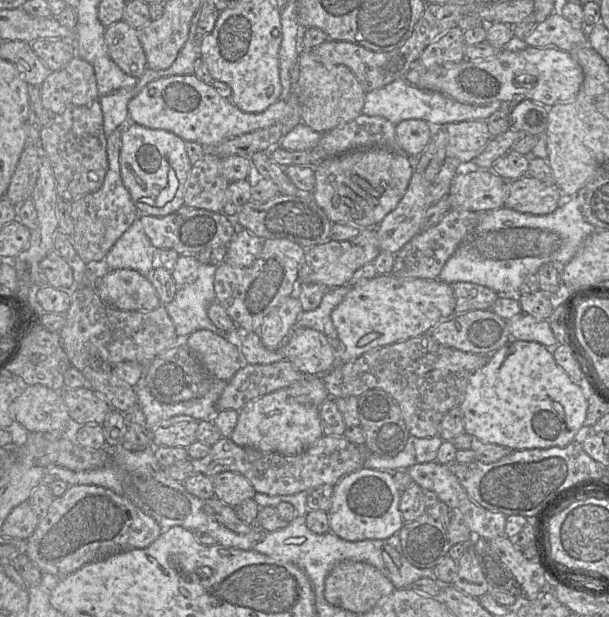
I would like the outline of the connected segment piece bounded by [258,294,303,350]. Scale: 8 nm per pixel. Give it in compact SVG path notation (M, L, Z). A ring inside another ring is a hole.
M296 294L287 297L263 319L258 331L261 342L268 350L277 350L287 343L295 324L303 312Z

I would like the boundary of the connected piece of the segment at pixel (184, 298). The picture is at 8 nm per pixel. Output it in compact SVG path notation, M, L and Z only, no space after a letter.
M201 264L198 268L197 278L190 284L179 286L173 300L165 305L166 311L172 319L176 334L181 340L185 340L190 334L198 330L209 330L216 335L226 339L241 351L243 332L240 329L229 332L220 330L210 320L207 310L216 301L214 279L218 265Z

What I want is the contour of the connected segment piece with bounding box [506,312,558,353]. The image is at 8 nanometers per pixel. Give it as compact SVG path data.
M521 312L506 320L510 339L537 342L549 348L552 353L558 344L548 320L537 319Z

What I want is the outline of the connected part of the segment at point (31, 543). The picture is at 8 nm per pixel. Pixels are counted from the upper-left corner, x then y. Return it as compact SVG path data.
M71 485L66 492L55 497L47 513L39 518L37 527L25 541L22 551L42 573L64 578L86 564L132 549L143 549L152 544L161 534L161 527L150 516L114 491L97 485Z

